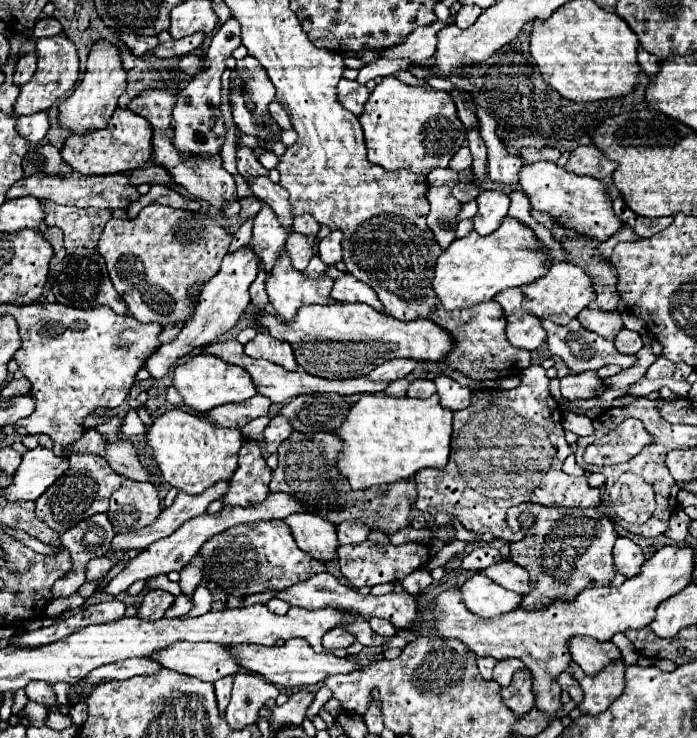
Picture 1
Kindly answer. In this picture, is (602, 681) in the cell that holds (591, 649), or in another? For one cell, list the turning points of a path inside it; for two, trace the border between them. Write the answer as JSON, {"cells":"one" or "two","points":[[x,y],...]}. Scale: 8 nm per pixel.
{"cells":"two","points":[[571,662],[577,665],[587,676],[594,676],[604,668],[604,665],[621,662]]}

